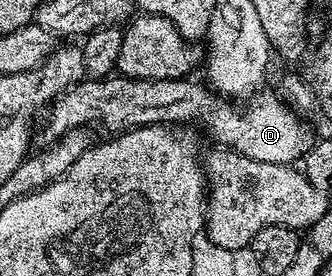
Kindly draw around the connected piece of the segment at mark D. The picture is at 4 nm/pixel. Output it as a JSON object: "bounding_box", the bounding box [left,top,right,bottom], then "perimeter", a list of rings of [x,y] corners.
{"bounding_box":[46,74,316,165],"perimeter":[[[121,74],[81,80],[49,105],[46,140],[53,142],[71,128],[86,128],[90,124],[99,124],[110,134],[121,134],[132,128],[150,128],[153,124],[194,126],[198,123],[222,143],[219,145],[231,152],[238,152],[256,162],[288,165],[301,161],[314,145],[316,133],[281,95],[273,96],[262,90],[247,103],[251,103],[247,108],[237,108],[234,105],[237,103],[202,84],[197,84],[194,78],[133,80]]]}

